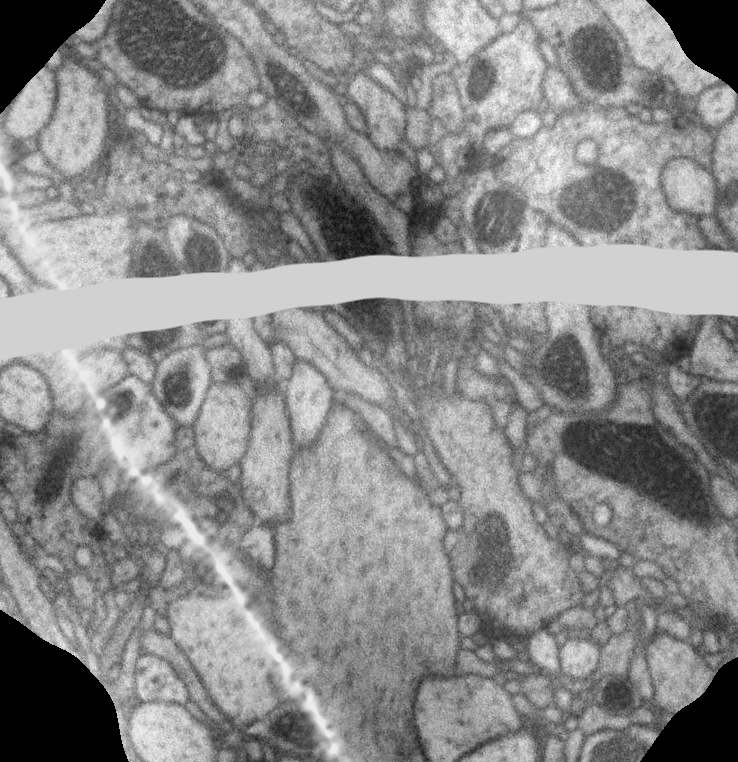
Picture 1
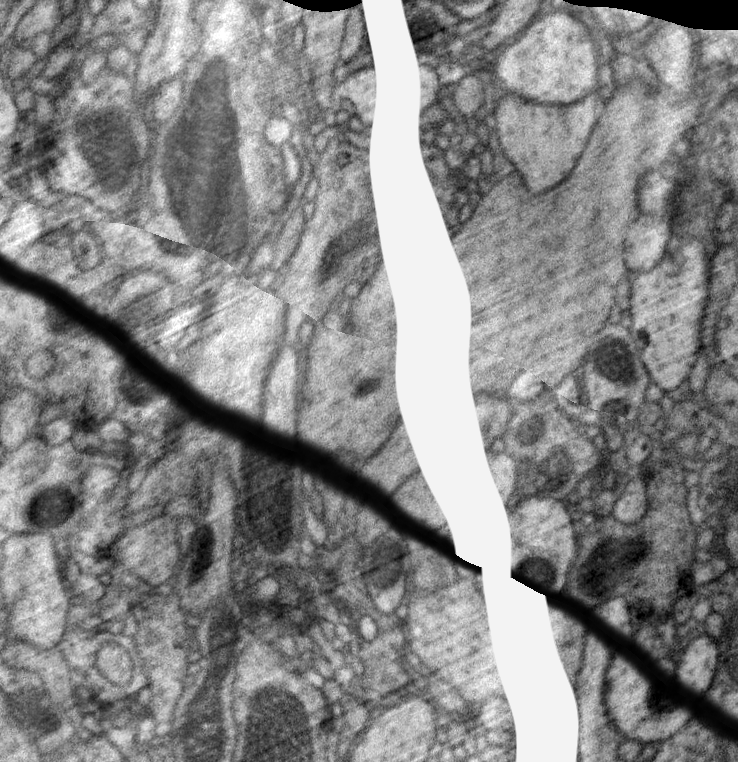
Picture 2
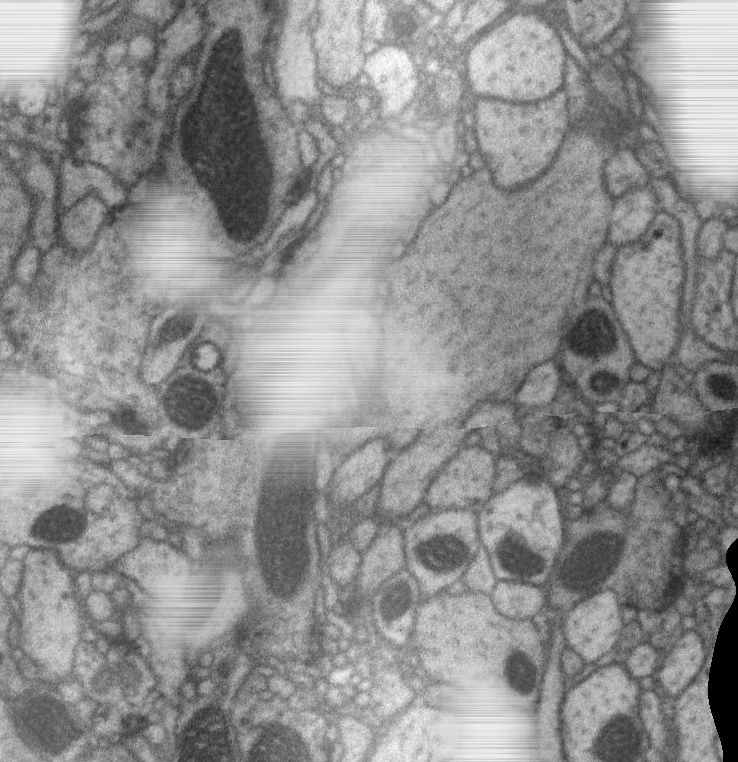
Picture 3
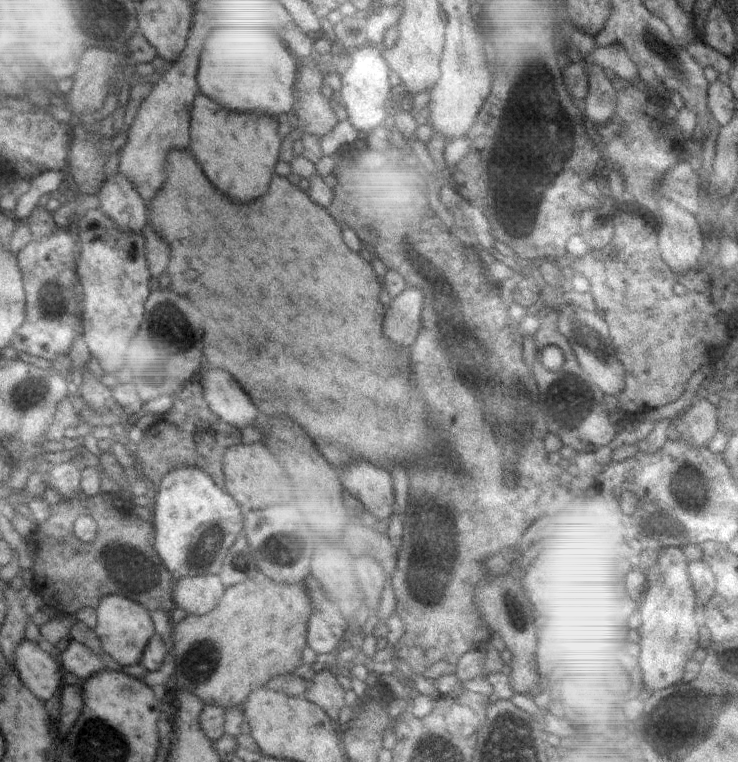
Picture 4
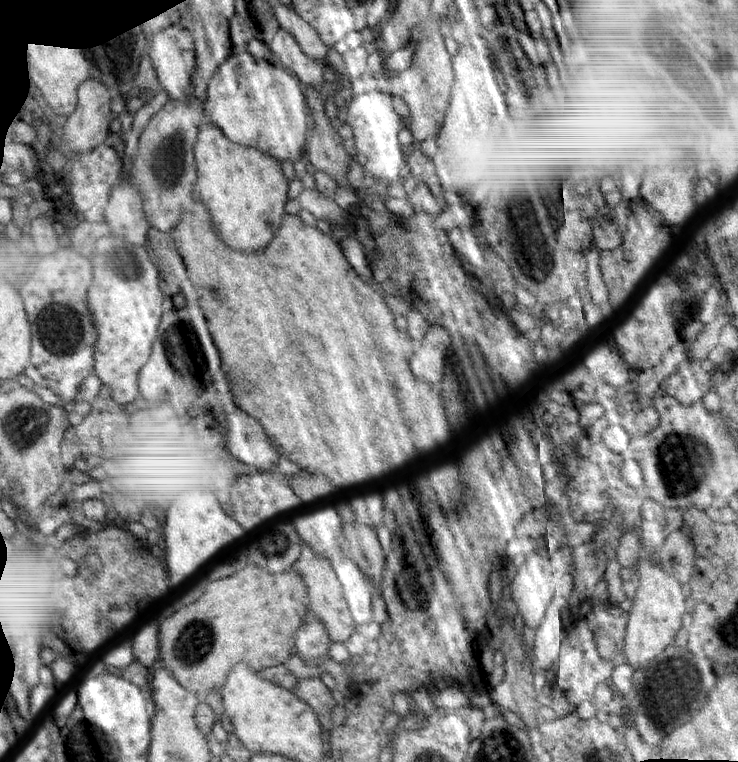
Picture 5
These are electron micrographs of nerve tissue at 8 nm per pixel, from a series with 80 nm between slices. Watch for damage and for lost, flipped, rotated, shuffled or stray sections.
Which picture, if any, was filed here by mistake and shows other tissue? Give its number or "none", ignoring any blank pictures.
none

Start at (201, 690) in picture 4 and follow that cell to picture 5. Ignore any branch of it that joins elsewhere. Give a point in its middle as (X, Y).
(250, 618)

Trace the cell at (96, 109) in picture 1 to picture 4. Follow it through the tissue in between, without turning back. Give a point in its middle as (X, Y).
(286, 728)

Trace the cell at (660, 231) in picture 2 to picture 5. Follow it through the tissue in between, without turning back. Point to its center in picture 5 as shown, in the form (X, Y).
(125, 215)

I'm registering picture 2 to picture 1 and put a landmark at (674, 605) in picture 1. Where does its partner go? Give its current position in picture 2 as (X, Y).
(288, 53)

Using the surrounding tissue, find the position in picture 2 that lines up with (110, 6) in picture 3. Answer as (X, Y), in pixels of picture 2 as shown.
(88, 26)

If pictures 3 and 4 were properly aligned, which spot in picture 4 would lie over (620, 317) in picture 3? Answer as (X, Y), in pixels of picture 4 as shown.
(137, 318)

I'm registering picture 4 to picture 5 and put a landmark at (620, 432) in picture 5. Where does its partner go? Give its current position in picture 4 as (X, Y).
(632, 467)

